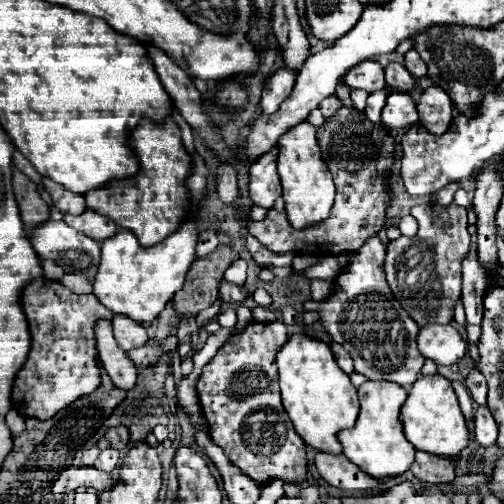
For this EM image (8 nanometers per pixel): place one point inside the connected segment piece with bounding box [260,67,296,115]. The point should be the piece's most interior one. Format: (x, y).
(278, 87)

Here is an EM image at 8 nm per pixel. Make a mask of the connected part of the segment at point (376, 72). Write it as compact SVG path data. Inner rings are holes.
M364 61L360 67L352 67L344 77L350 89L364 89L368 93L378 91L386 85L384 81L384 67L378 61Z

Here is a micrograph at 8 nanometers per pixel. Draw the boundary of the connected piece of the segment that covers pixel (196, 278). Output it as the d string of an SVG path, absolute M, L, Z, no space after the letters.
M218 245L218 249L192 263L184 287L174 295L174 307L180 317L198 315L202 309L210 307L218 299L218 283L224 271L238 261L238 253L228 245Z

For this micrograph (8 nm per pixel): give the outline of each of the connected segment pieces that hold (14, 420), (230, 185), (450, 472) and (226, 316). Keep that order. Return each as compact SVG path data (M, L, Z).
M12 409L12 411L6 415L6 423L8 423L8 427L12 429L12 433L14 433L14 435L24 431L24 421L26 421L26 417L24 417L24 415L20 415L16 409Z
M228 163L220 165L220 169L218 169L218 197L224 205L232 205L238 197L236 171Z
M424 451L416 453L416 459L410 467L416 479L426 483L450 483L454 479L454 465L448 459L440 459L436 455L428 455Z
M228 307L228 309L224 309L224 311L216 317L216 321L220 323L220 327L228 327L228 329L232 329L232 327L236 325L236 311L234 311L232 307Z

